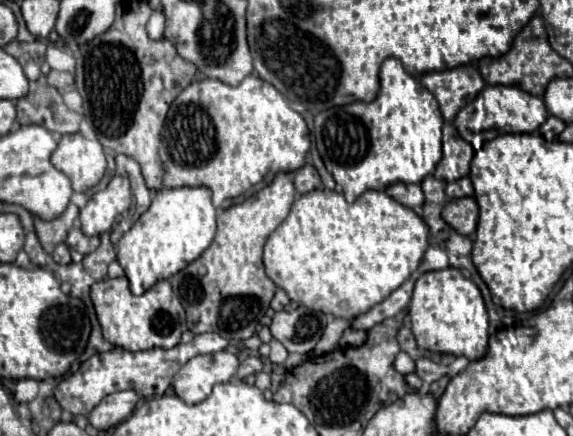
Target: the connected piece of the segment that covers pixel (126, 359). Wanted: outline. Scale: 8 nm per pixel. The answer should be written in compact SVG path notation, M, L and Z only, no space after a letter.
M204 333L196 335L190 343L180 343L168 351L164 349L150 349L150 351L124 351L124 349L112 349L108 353L96 353L88 361L80 365L80 369L68 377L64 377L56 389L54 397L60 403L62 409L74 413L74 415L88 415L106 395L116 393L116 391L126 391L132 389L140 397L150 399L150 397L162 397L164 391L170 387L174 373L192 357L202 355L202 353L216 353L224 351L228 347L228 339L216 335L216 333Z

